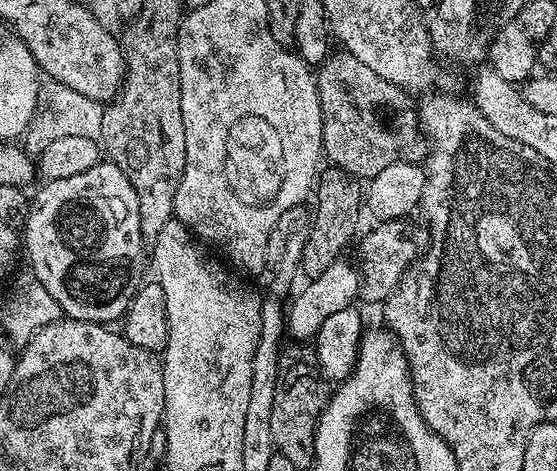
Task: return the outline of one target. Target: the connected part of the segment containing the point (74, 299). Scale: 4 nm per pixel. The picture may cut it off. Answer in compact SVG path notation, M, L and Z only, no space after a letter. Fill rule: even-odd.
M102 161L98 165L94 165L94 169L86 169L86 173L77 173L75 177L62 177L61 179L49 179L43 184L45 187L37 193L36 199L31 200L30 210L27 212L26 220L28 219L28 224L25 225L24 231L22 227L22 247L28 250L28 263L30 266L31 274L36 276L38 281L42 281L42 285L50 293L50 297L54 297L54 301L58 301L61 312L67 318L70 319L84 319L87 323L103 323L105 325L111 324L113 321L111 319L119 320L121 316L127 312L128 306L132 304L132 298L136 296L136 292L140 290L142 284L145 282L146 276L144 276L144 250L146 250L146 244L144 238L142 237L142 229L140 228L140 213L138 211L138 197L136 196L136 190L130 185L130 181L126 177L126 173L122 173L122 169L118 169L111 163L111 161Z

